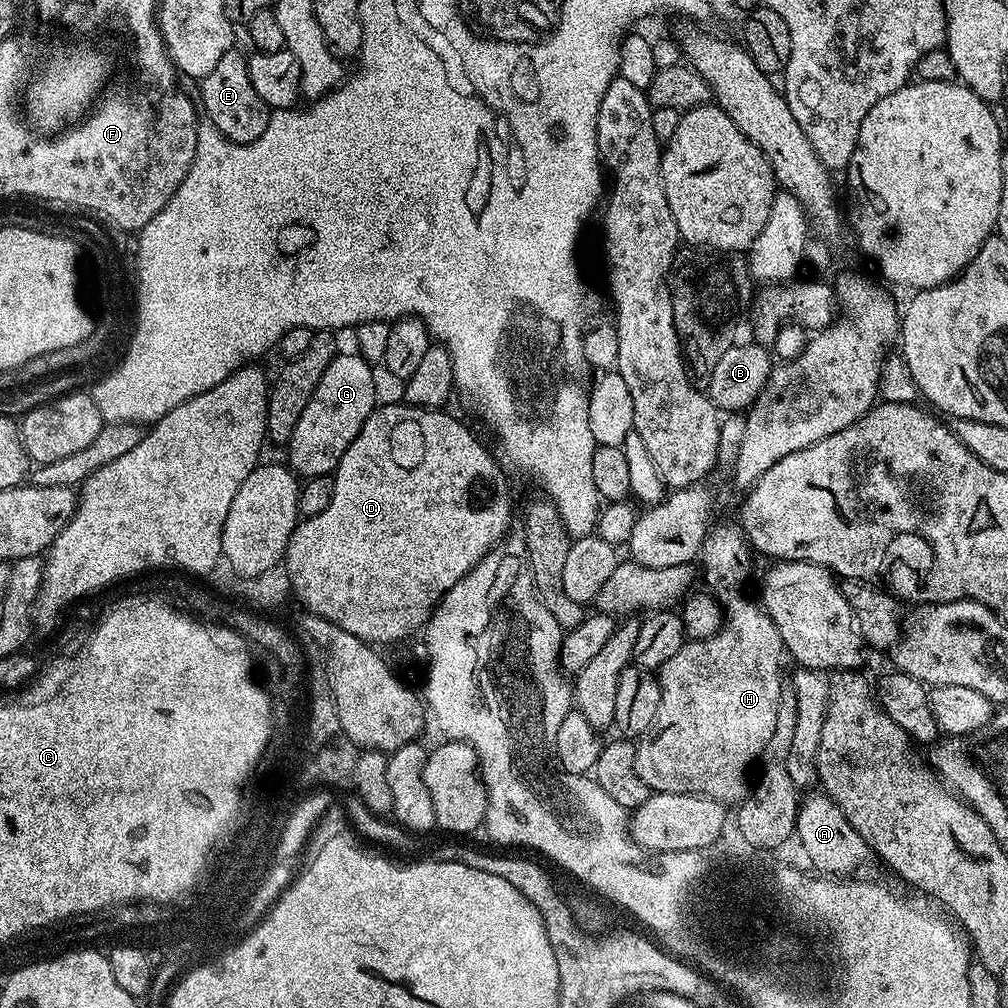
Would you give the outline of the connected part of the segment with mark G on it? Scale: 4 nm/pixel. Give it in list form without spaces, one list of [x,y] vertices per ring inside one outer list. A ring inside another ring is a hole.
[[[337,354],[330,366],[326,366],[322,382],[318,382],[310,402],[306,402],[306,410],[302,410],[298,417],[294,434],[290,434],[286,445],[286,464],[297,477],[332,476],[340,465],[342,454],[346,454],[350,442],[358,438],[366,418],[370,418],[370,414],[378,407],[373,365],[365,362],[358,354],[351,355]]]

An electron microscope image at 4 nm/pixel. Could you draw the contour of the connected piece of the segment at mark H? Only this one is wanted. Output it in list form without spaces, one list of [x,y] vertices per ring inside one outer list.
[[[739,523],[720,524],[709,531],[708,537],[704,540],[702,549],[702,561],[704,560],[704,580],[707,591],[715,596],[720,607],[724,609],[724,625],[720,627],[719,632],[715,632],[710,638],[705,640],[693,640],[685,642],[682,650],[678,650],[678,654],[674,654],[674,658],[670,658],[658,670],[658,679],[660,682],[660,705],[658,706],[658,714],[656,720],[648,727],[648,731],[639,737],[636,744],[636,773],[638,778],[642,778],[642,782],[646,782],[646,786],[652,792],[691,792],[694,796],[708,796],[712,800],[719,800],[725,806],[739,805],[750,792],[750,773],[753,771],[754,765],[760,758],[766,742],[773,733],[774,722],[777,721],[777,711],[779,702],[779,690],[782,681],[780,675],[780,656],[785,655],[784,643],[778,634],[778,630],[774,626],[774,622],[770,622],[770,618],[760,607],[755,599],[747,600],[740,591],[744,588],[744,583],[748,580],[748,559],[754,556],[753,549],[747,540],[744,539],[744,532],[740,529]]]

